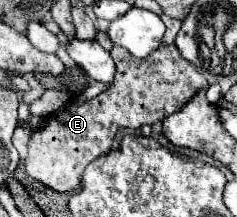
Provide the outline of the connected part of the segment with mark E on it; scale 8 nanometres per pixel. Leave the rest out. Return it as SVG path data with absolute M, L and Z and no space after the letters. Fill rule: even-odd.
M163 43L145 59L137 59L123 47L115 45L111 49L111 57L115 57L113 61L117 63L117 73L115 83L109 91L83 103L69 99L69 103L65 103L61 111L45 119L45 125L41 129L31 133L27 145L29 153L25 159L27 175L57 193L69 193L80 186L81 173L85 171L85 167L93 159L109 153L117 129L139 129L143 125L163 121L173 111L179 111L199 89L209 87L209 83L205 83L205 77L179 55L177 45ZM137 61L141 61L141 79L137 77Z

